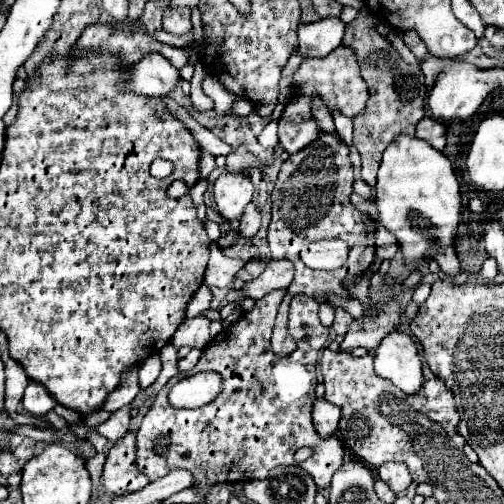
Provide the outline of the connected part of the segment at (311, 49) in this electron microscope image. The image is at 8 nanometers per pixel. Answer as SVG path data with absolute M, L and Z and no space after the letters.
M322 18L318 22L300 24L298 52L302 56L326 56L342 44L346 24L340 18Z

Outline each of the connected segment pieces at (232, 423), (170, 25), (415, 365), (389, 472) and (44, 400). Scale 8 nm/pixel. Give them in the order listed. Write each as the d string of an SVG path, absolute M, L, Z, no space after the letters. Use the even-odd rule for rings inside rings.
M274 290L256 300L250 312L244 312L238 322L222 330L222 334L204 348L200 358L206 360L206 370L220 372L224 380L222 392L214 402L198 410L172 408L168 392L178 378L172 378L158 392L136 434L136 462L150 482L166 476L170 470L182 468L194 476L192 490L204 496L222 482L266 478L276 466L296 466L294 452L306 446L312 450L312 456L298 466L308 470L318 488L330 486L334 472L342 466L344 448L338 438L322 438L314 430L310 416L316 400L316 358L328 340L328 328L320 324L320 304L314 298L306 298L306 294L296 294L290 302L288 332L298 340L298 348L290 356L278 358L270 350L270 336L282 298L284 292ZM220 342L222 358L220 348L214 348L214 344ZM158 434L170 434L170 450L166 450L166 454L154 454L154 438L158 438Z
M182 6L176 10L164 10L164 30L174 36L186 36L192 32L192 20L190 20L190 8Z
M394 330L382 338L374 354L374 372L382 378L388 378L394 386L398 386L406 394L414 394L420 390L422 362L418 358L418 348L410 336L400 330Z
M386 462L386 464L382 464L382 466L378 468L378 476L390 486L390 490L392 490L394 494L404 492L404 490L410 486L410 482L412 482L406 464L396 464L396 462Z
M30 382L24 392L22 406L32 416L46 416L56 406L56 402L54 398L50 398L46 388L42 388L38 382Z

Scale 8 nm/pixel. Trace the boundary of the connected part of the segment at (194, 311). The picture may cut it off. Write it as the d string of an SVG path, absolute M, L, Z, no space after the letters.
M206 284L200 286L200 290L194 294L194 298L190 300L190 306L186 308L186 318L194 318L194 316L200 316L204 310L210 308L210 302L212 302L212 292Z

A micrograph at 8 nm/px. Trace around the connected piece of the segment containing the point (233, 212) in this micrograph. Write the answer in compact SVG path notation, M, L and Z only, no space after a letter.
M222 174L214 182L214 200L216 210L226 220L240 220L246 204L252 200L254 186L244 174Z

